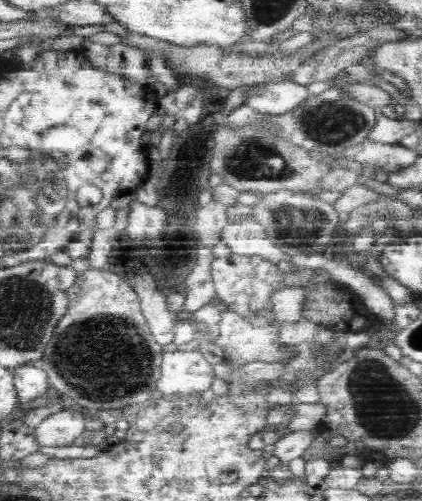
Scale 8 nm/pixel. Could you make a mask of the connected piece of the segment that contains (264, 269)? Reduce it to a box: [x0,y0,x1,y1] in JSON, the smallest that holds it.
[210,252,289,323]

